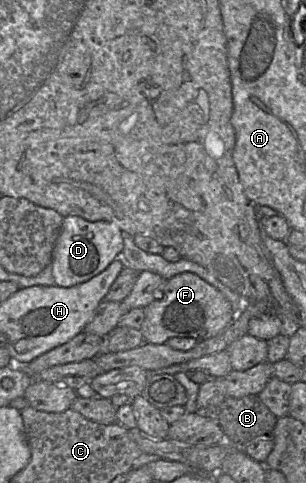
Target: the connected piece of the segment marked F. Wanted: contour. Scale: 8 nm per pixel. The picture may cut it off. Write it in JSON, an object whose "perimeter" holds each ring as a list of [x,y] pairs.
{"perimeter":[[[184,272],[165,281],[157,297],[145,308],[145,319],[140,328],[144,341],[166,344],[173,337],[206,340],[225,330],[238,311],[214,286],[194,273]]]}

